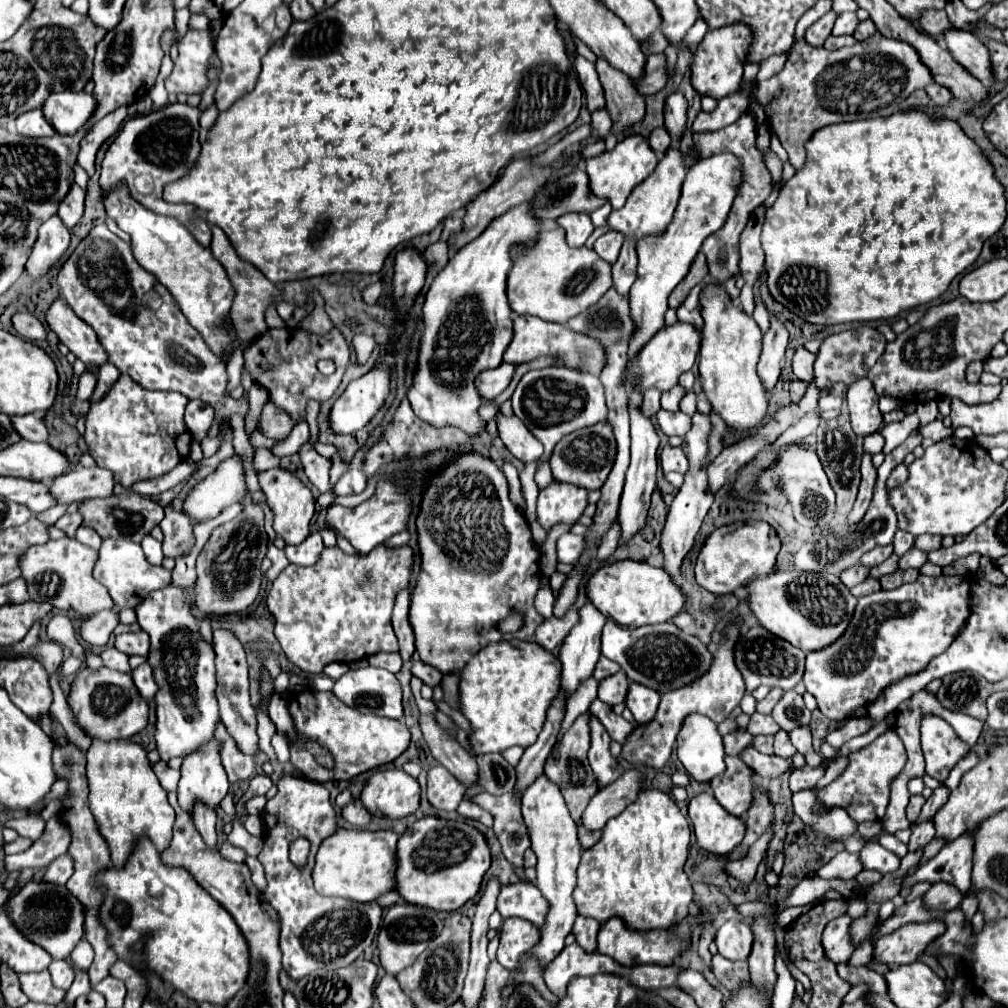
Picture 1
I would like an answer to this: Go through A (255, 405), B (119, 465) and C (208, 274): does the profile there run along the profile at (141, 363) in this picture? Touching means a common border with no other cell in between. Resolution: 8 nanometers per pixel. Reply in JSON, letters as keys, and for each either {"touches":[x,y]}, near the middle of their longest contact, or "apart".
{"A":{"touches":[248,407]},"B":{"touches":[154,389]},"C":{"touches":[176,304]}}

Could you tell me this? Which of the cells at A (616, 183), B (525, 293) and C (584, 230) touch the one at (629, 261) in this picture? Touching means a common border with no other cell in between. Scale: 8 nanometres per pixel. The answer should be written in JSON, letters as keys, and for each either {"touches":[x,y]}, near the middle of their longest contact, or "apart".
{"A":"apart","B":{"touches":[611,276]},"C":"apart"}

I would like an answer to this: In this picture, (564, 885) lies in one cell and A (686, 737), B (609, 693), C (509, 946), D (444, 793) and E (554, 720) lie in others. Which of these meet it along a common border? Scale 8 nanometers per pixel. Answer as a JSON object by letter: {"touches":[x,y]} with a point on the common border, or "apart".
{"A":"apart","B":"apart","C":{"touches":[534,945]},"D":"apart","E":{"touches":[532,783]}}

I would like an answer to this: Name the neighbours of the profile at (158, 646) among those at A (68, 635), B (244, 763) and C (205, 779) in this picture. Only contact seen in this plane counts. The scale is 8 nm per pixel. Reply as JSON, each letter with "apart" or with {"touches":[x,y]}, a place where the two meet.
{"A":"apart","B":{"touches":[215,728]},"C":{"touches":[198,749]}}

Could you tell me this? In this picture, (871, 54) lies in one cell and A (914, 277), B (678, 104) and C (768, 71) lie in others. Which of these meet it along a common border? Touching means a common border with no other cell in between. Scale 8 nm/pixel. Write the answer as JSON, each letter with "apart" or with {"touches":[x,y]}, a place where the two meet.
{"A":{"touches":[836,123]},"B":"apart","C":{"touches":[777,72]}}

